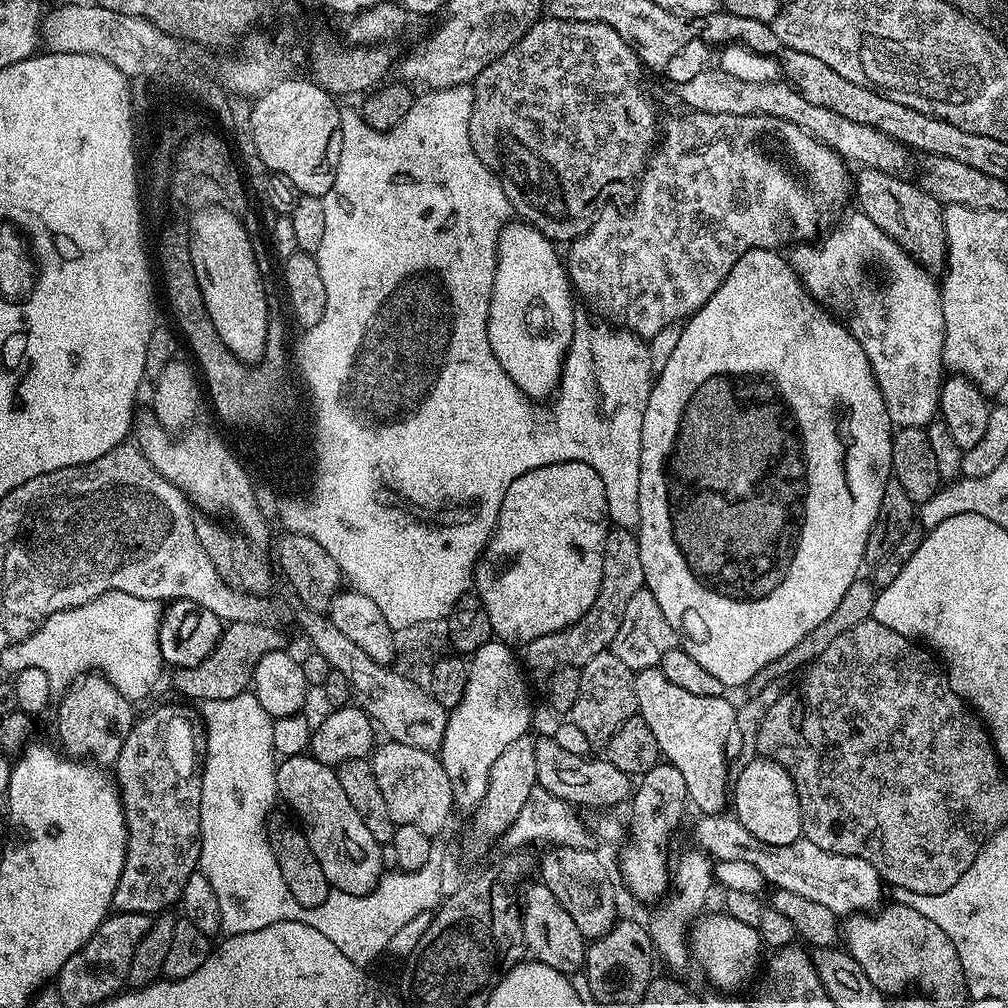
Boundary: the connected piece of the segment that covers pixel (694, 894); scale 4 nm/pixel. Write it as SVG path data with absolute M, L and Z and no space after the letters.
M691 850L680 856L680 861L675 861L674 875L670 880L671 891L651 909L652 917L646 920L646 927L655 955L660 956L672 968L680 968L684 959L690 956L690 927L693 922L709 907L708 895L714 889L714 861L706 852Z

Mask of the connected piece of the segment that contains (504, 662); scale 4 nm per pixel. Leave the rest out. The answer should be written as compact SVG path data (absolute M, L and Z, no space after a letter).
M492 639L486 646L471 653L466 694L462 702L448 713L446 734L440 743L439 758L446 770L446 778L450 778L454 789L454 804L457 809L468 808L475 810L480 800L486 794L490 782L490 770L494 762L502 755L502 750L514 742L514 738L522 738L532 724L532 704L528 701L528 688L524 685L524 676L521 661L516 661L516 656L511 647L502 640Z

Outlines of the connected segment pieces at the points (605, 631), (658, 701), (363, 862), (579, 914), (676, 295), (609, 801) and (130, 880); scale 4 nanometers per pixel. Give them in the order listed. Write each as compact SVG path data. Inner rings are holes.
M611 527L603 543L602 581L595 605L566 630L542 635L525 645L525 667L538 676L551 677L565 666L583 667L591 658L607 651L616 638L624 613L636 592L645 587L639 537L628 527Z
M659 666L636 672L636 711L646 726L650 726L660 747L661 757L682 773L691 807L696 807L697 813L706 816L723 813L730 804L730 772L728 776L728 760L724 757L724 751L736 728L736 708L728 699L727 695L706 698L702 694L689 694L682 690L682 686L674 686L674 682L662 674Z
M310 754L285 757L277 763L276 791L281 801L296 812L297 821L329 887L351 897L362 897L372 892L384 873L384 848L351 805L335 769L318 762Z
M552 846L548 853L538 860L538 876L544 885L562 902L562 910L574 918L574 926L584 935L585 941L591 942L602 938L615 926L616 892L612 889L612 880L608 877L608 868L600 861L600 856L587 848L561 848Z
M684 110L681 113L681 116L670 117L665 124L663 121L658 147L649 156L645 170L640 175L638 187L635 189L636 205L633 206L632 212L619 212L616 206L605 208L592 220L588 232L567 245L566 269L575 295L579 299L581 296L597 312L595 313L597 317L613 325L623 326L627 331L641 338L651 338L665 326L687 321L688 317L708 301L710 294L714 294L714 290L722 286L726 274L734 270L734 262L738 262L738 258L742 258L742 254L746 254L752 248L776 250L781 247L779 244L784 244L787 240L792 240L791 242L811 241L812 235L819 230L820 223L831 212L841 211L840 213L843 213L845 211L844 203L850 200L854 192L854 176L851 171L848 173L849 165L843 157L806 130L802 130L802 126L794 122L762 114L710 114L691 110Z
M554 738L536 740L534 766L538 766L536 783L563 800L569 806L585 804L588 808L616 808L627 801L634 791L633 777L627 776L618 766L614 766L606 758L592 761L588 756L570 754L558 746Z
M168 704L146 713L141 720L139 717L126 734L126 742L122 742L114 779L120 790L128 845L122 878L118 878L112 899L115 911L169 911L179 905L186 881L199 869L202 744L196 741L198 724L193 720L182 709Z

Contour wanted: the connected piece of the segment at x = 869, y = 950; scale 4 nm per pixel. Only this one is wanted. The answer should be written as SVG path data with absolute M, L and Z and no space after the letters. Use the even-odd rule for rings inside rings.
M888 902L871 914L853 914L847 917L842 924L842 944L848 955L854 958L854 962L862 966L866 978L874 982L879 992L900 994L907 989L904 988L907 984L913 984L916 987L913 989L919 990L937 1005L956 1004L960 999L965 999L964 971L958 962L958 952L954 950L954 944L950 942L950 938L946 938L942 926L930 922L930 918L918 914L918 910L910 906Z

